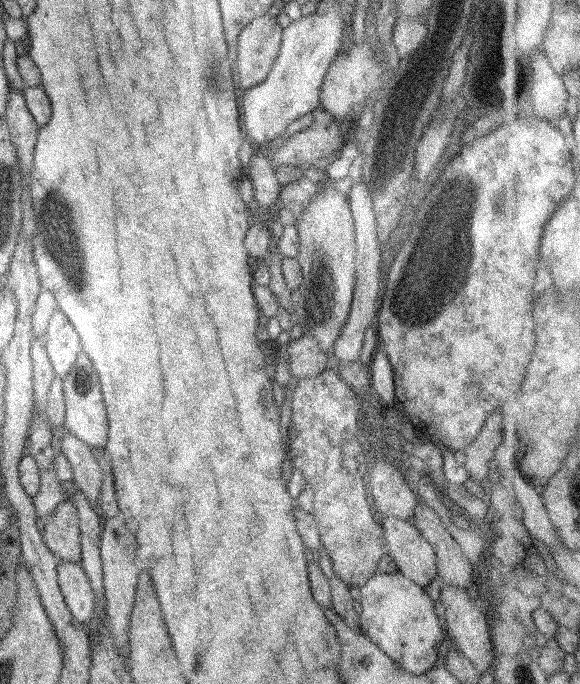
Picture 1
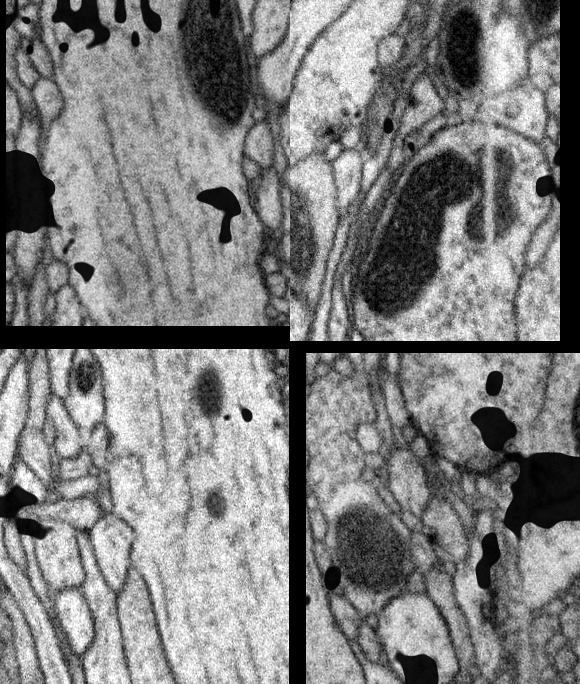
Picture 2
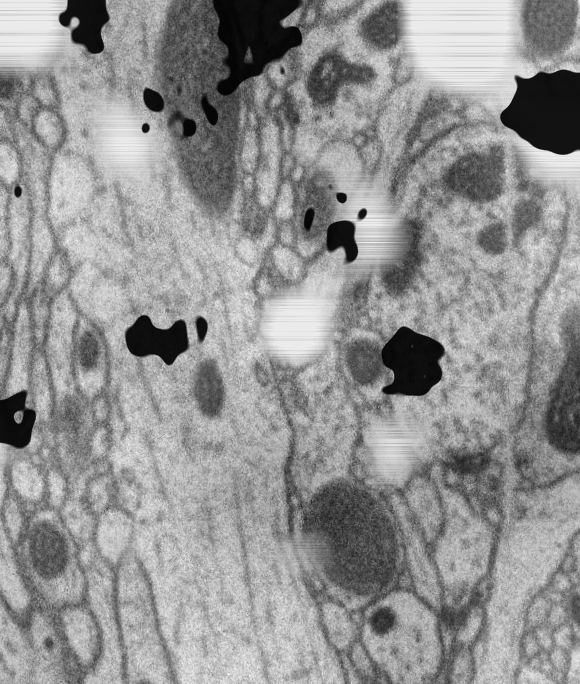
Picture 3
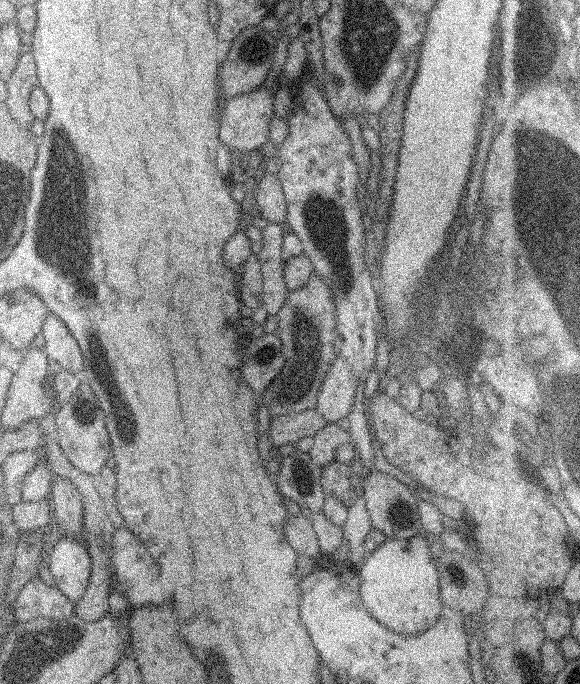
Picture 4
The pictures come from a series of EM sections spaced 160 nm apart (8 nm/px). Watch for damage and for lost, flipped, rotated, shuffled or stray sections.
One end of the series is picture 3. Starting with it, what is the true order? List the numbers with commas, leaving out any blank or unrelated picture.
3, 2, 1, 4

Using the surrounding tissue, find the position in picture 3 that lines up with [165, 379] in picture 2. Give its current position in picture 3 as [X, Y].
[166, 373]

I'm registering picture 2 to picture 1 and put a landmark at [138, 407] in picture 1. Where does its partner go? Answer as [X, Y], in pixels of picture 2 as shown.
[137, 413]

